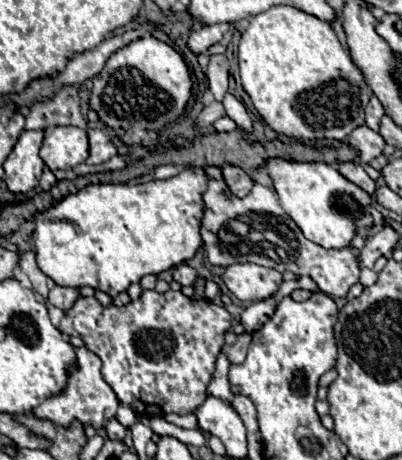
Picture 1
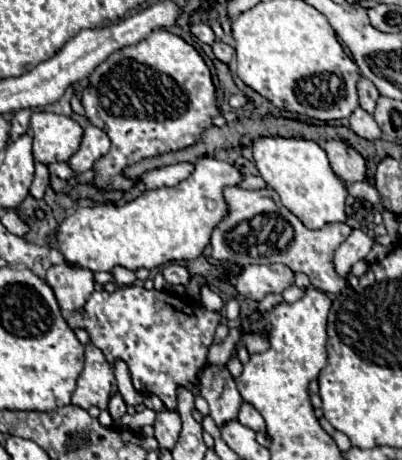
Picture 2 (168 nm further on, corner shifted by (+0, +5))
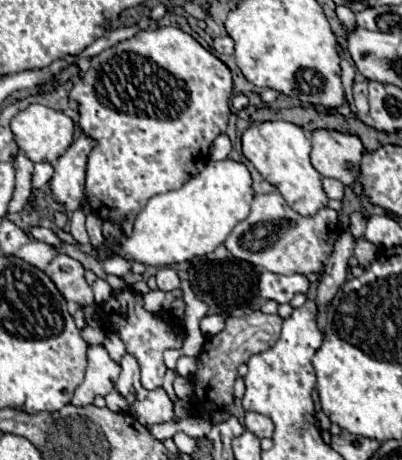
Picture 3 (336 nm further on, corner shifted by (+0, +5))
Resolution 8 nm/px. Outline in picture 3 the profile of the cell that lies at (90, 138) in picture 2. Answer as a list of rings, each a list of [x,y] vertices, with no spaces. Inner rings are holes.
[[[80,135],[76,141],[72,141],[66,153],[58,157],[54,165],[50,193],[70,213],[80,209],[84,203],[84,175],[88,151],[92,151],[92,139]]]

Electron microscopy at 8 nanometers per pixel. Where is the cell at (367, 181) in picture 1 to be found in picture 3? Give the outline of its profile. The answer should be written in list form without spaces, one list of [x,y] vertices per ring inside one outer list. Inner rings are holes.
[[[316,129],[310,135],[310,163],[322,177],[332,177],[346,187],[356,181],[364,145],[352,133]]]

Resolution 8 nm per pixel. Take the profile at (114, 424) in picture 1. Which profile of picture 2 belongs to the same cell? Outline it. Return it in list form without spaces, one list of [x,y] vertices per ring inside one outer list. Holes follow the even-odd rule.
[[[116,393],[116,395],[110,399],[108,411],[110,411],[110,415],[112,415],[114,421],[118,421],[122,415],[126,415],[126,403],[124,403],[124,399],[122,399],[120,393]]]

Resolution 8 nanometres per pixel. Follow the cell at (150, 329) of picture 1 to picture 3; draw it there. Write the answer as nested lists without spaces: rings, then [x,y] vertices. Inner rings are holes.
[[[132,289],[114,291],[110,301],[104,303],[102,309],[104,309],[104,325],[110,331],[116,331],[120,335],[120,339],[126,345],[126,351],[132,351],[132,355],[136,355],[136,359],[140,363],[140,371],[142,371],[142,385],[146,389],[162,387],[162,379],[164,379],[164,371],[166,371],[162,353],[168,347],[178,349],[182,345],[182,337],[170,333],[170,323],[172,323],[170,315],[160,313],[160,317],[158,317],[156,313],[148,313],[142,307],[142,295],[134,293]]]

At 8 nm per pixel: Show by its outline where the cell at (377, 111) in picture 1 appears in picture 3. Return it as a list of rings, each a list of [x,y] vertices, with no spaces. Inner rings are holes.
[[[360,81],[352,85],[352,97],[360,119],[366,119],[368,115],[368,81]]]

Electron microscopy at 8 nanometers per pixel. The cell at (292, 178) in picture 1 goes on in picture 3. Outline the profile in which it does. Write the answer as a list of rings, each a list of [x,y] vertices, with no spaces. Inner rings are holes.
[[[258,121],[258,123],[252,123],[244,133],[242,133],[242,153],[244,157],[258,169],[258,173],[270,181],[282,195],[284,199],[288,201],[288,205],[298,211],[300,215],[314,215],[320,207],[326,207],[328,203],[328,197],[322,189],[322,183],[320,183],[320,173],[312,167],[308,155],[310,155],[310,139],[308,135],[304,133],[302,127],[294,125],[294,123],[288,123],[288,121]]]

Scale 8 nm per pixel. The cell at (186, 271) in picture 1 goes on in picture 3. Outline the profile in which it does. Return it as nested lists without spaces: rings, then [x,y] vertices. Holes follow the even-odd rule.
[[[164,267],[156,273],[156,281],[158,281],[158,289],[160,291],[174,291],[180,287],[180,277],[174,269],[170,267]]]

